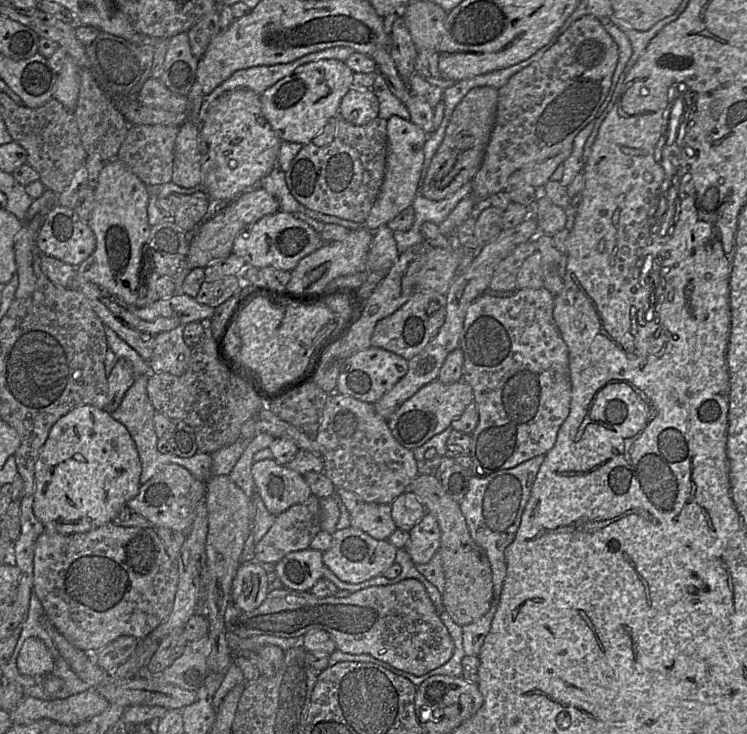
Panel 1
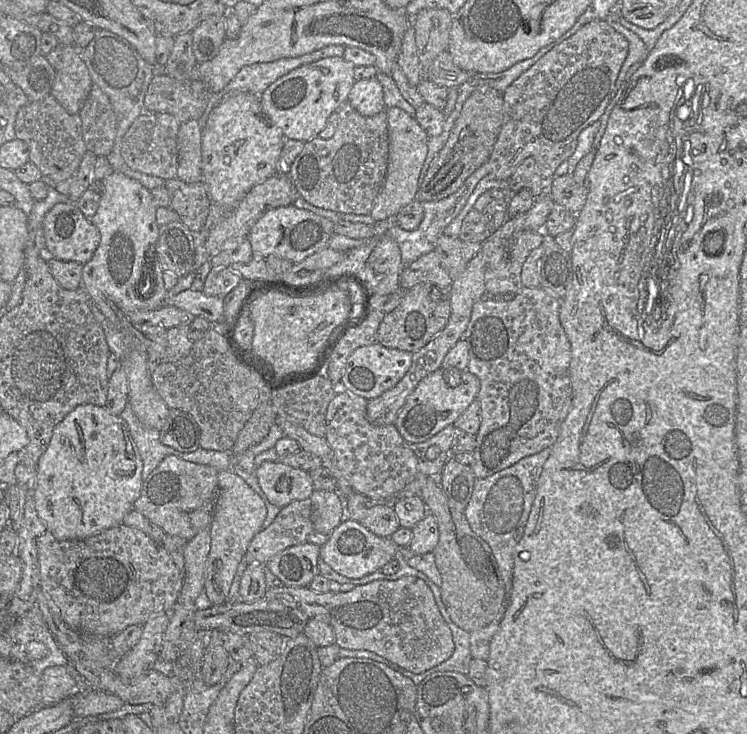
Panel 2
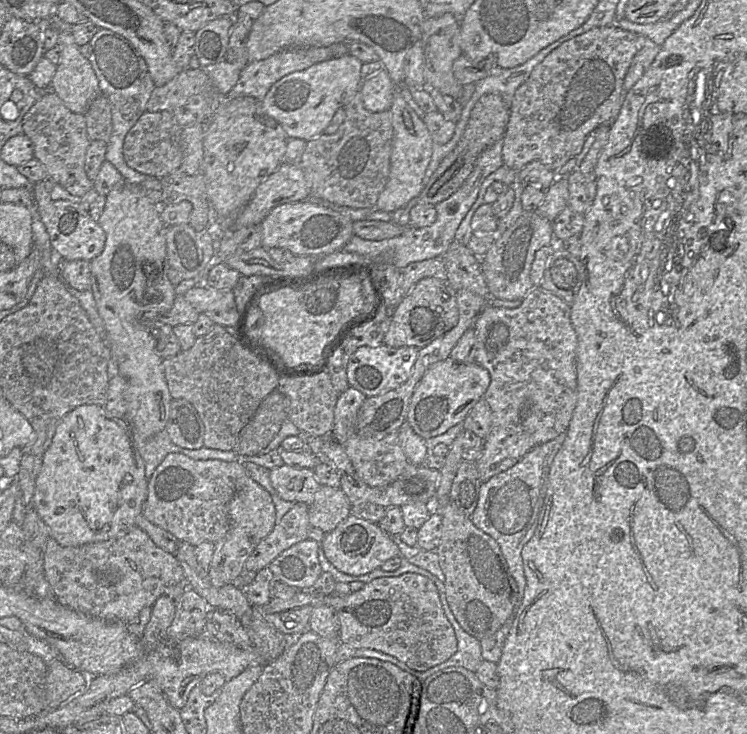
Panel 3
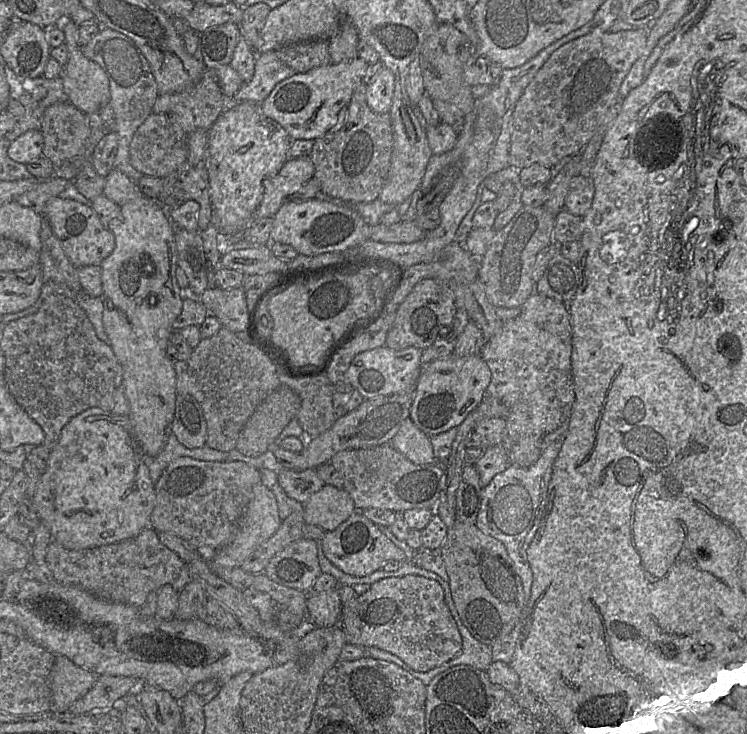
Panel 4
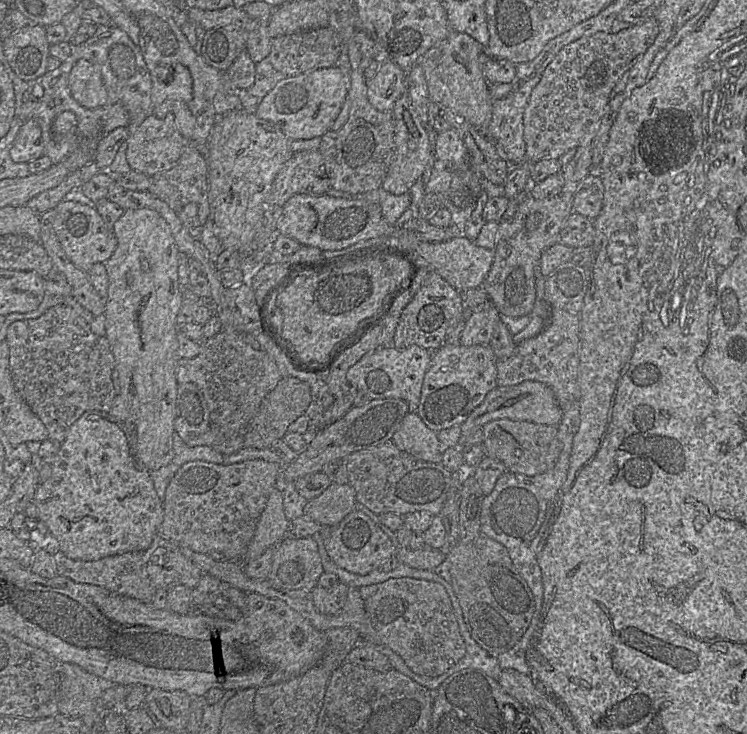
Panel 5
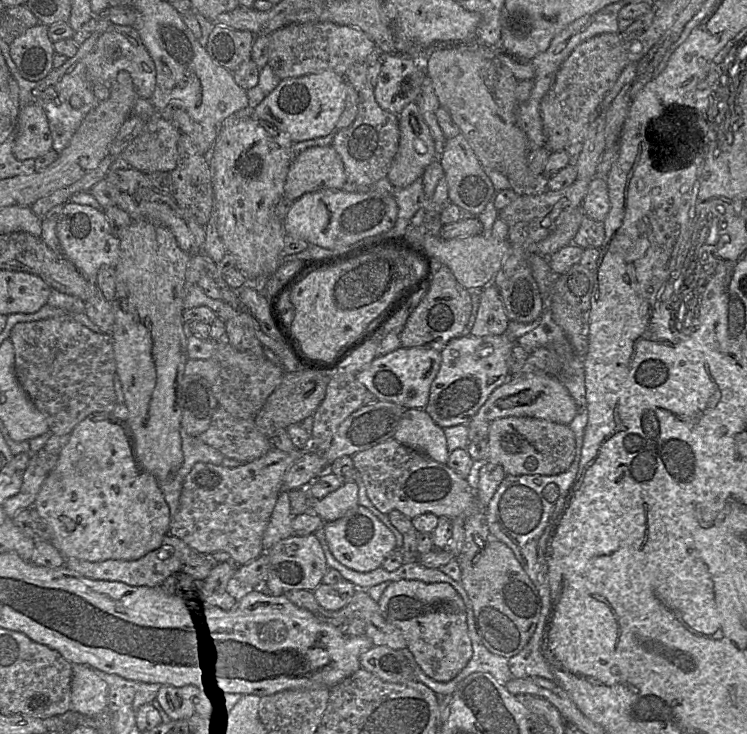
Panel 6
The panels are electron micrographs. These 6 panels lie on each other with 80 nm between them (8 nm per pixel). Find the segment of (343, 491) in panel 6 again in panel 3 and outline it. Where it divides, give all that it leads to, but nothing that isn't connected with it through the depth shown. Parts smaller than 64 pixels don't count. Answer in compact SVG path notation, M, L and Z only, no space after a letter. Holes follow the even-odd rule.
M321 486L309 503L309 523L329 533L351 515L351 507L341 489Z

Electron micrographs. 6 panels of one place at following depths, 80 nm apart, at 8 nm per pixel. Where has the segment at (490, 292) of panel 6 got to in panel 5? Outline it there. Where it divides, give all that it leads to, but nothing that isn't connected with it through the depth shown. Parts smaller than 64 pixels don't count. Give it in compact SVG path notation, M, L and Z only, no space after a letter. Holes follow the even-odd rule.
M487 300L466 321L459 343L463 346L490 345L492 333L501 314L494 304Z

